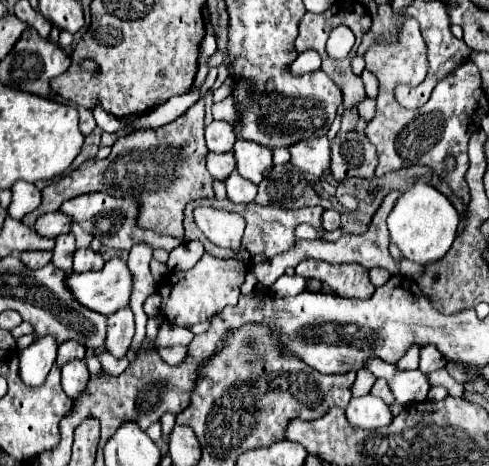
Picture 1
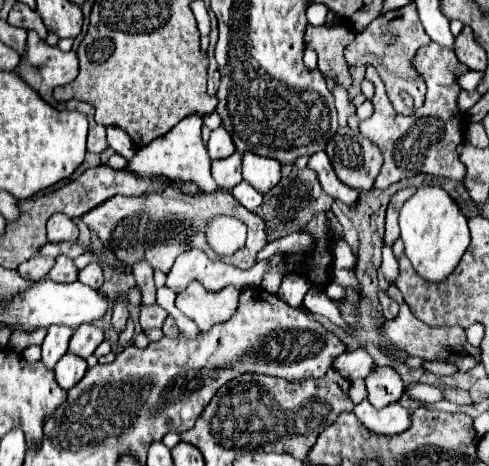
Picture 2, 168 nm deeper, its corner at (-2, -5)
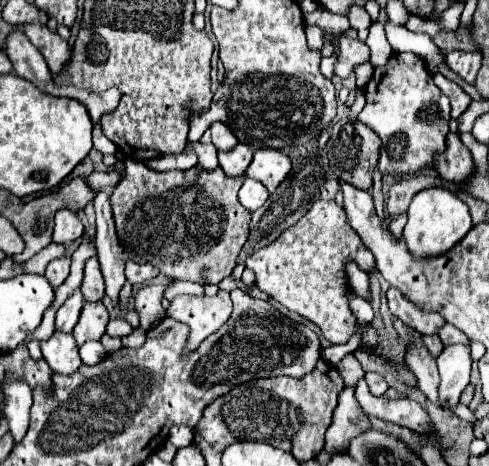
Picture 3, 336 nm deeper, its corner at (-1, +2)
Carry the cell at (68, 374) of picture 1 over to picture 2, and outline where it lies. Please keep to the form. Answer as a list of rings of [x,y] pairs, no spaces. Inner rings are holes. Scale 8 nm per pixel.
[[[66,354],[60,358],[60,362],[56,364],[54,368],[54,374],[56,374],[56,382],[64,388],[64,390],[70,390],[72,386],[76,386],[84,372],[88,370],[86,366],[86,360],[78,358],[78,356],[72,356],[72,354]]]

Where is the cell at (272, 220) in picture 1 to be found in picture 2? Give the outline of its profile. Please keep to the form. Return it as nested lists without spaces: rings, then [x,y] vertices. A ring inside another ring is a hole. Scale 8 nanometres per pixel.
[[[164,188],[158,194],[144,194],[144,196],[112,196],[106,202],[98,204],[90,212],[82,216],[82,222],[98,234],[102,244],[112,250],[112,254],[126,266],[132,266],[140,260],[146,260],[152,264],[152,268],[168,272],[176,260],[178,254],[186,252],[188,248],[200,248],[204,250],[212,260],[222,260],[226,264],[232,264],[236,268],[252,268],[256,264],[258,252],[268,244],[268,232],[264,220],[240,206],[230,192],[216,190],[214,194],[196,194],[186,196],[178,188]],[[214,214],[228,214],[236,216],[238,220],[246,222],[248,226],[248,240],[242,250],[238,250],[232,256],[218,256],[210,250],[206,238],[204,238],[204,222]]]

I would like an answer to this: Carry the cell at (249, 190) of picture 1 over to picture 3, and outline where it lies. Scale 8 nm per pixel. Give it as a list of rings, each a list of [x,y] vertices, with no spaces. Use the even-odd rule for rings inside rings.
[[[245,177],[243,187],[239,191],[239,203],[247,211],[257,211],[267,201],[267,197],[269,197],[269,193],[267,193],[267,189],[263,189],[263,183]]]

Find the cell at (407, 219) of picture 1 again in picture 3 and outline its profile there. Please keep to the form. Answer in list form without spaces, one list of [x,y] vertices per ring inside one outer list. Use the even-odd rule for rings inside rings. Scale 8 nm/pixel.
[[[431,187],[431,189],[419,191],[411,201],[407,215],[409,215],[409,221],[405,225],[403,237],[407,241],[409,251],[415,257],[437,257],[447,253],[473,227],[469,207],[455,193],[443,187]]]

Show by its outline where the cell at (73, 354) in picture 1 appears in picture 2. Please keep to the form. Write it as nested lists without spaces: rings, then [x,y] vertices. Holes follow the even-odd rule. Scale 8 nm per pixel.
[[[82,324],[70,338],[70,348],[68,352],[80,358],[88,358],[94,354],[96,346],[104,340],[104,332],[102,328],[98,328],[96,324]]]

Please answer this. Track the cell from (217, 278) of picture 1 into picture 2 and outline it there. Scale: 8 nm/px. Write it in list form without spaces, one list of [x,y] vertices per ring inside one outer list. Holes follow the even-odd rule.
[[[198,280],[176,296],[176,306],[196,322],[200,330],[210,330],[214,324],[226,322],[238,308],[240,290],[226,286],[218,292],[208,292]]]

